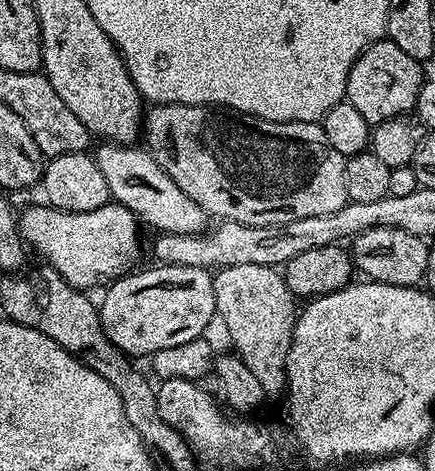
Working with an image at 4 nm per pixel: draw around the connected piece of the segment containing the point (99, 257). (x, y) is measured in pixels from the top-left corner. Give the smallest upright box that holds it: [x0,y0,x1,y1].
[20,204,141,291]

